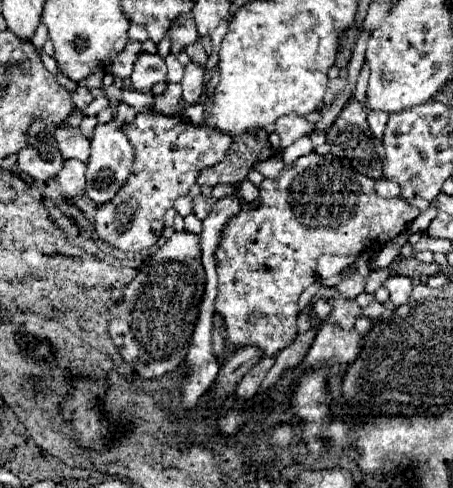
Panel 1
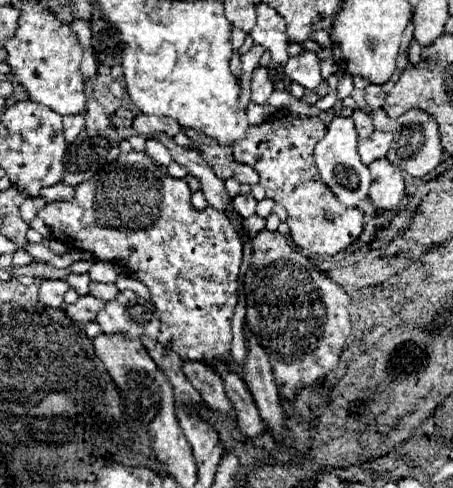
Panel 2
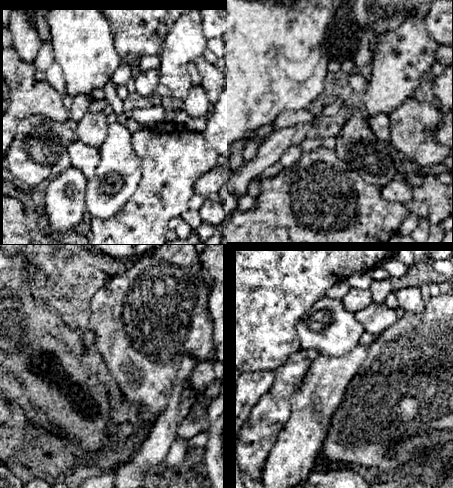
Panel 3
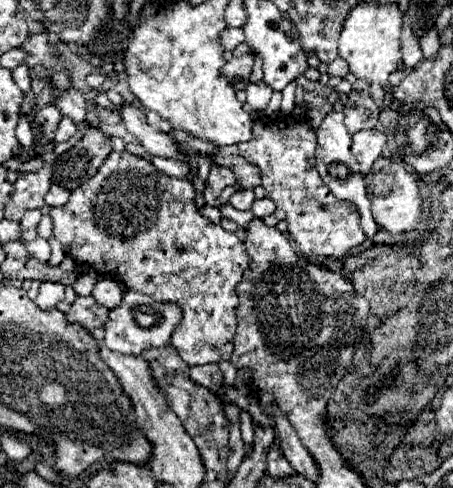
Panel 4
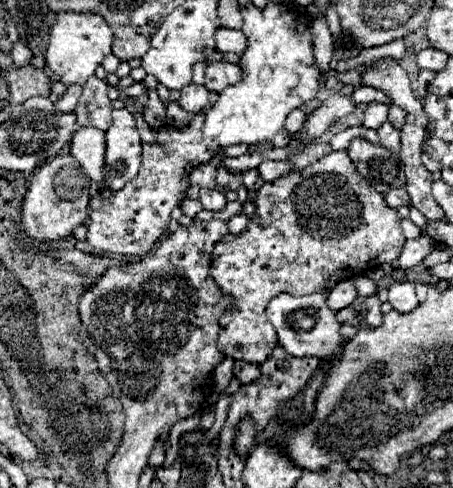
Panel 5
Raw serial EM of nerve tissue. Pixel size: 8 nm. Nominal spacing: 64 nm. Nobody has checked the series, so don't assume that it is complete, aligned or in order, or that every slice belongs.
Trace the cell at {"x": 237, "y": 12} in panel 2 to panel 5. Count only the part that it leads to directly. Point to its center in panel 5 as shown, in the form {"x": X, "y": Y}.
{"x": 229, "y": 14}

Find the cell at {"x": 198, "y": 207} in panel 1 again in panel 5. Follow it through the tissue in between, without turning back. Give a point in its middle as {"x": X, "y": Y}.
{"x": 213, "y": 201}

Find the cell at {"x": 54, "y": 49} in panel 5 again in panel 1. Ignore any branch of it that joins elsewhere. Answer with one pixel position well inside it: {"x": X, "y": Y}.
{"x": 84, "y": 15}

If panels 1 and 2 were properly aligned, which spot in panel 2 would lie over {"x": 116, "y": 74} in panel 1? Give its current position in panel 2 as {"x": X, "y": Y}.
{"x": 336, "y": 74}

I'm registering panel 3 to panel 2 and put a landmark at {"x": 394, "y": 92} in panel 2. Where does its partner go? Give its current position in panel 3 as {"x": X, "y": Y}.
{"x": 60, "y": 102}

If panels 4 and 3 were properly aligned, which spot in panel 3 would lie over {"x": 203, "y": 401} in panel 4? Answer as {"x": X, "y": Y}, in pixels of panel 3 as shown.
{"x": 258, "y": 407}

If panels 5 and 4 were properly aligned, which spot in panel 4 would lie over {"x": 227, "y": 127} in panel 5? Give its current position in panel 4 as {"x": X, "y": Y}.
{"x": 225, "y": 127}

